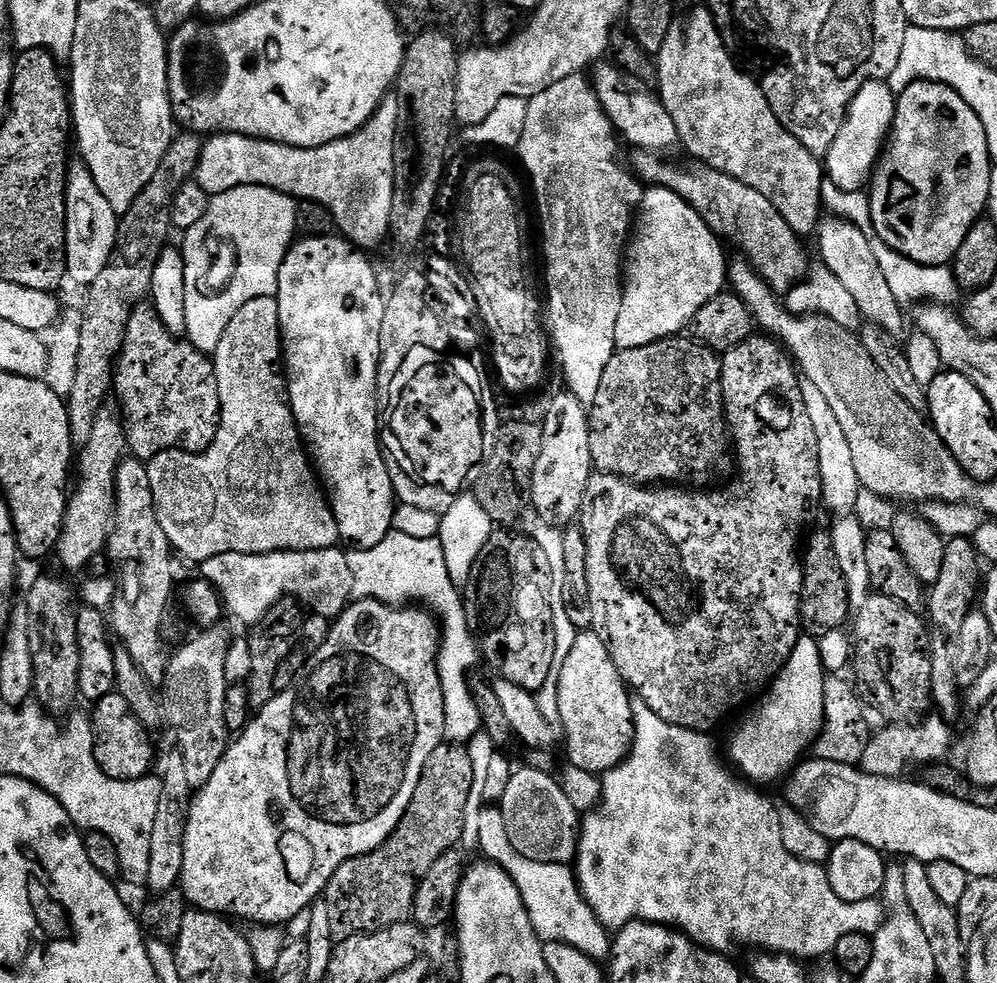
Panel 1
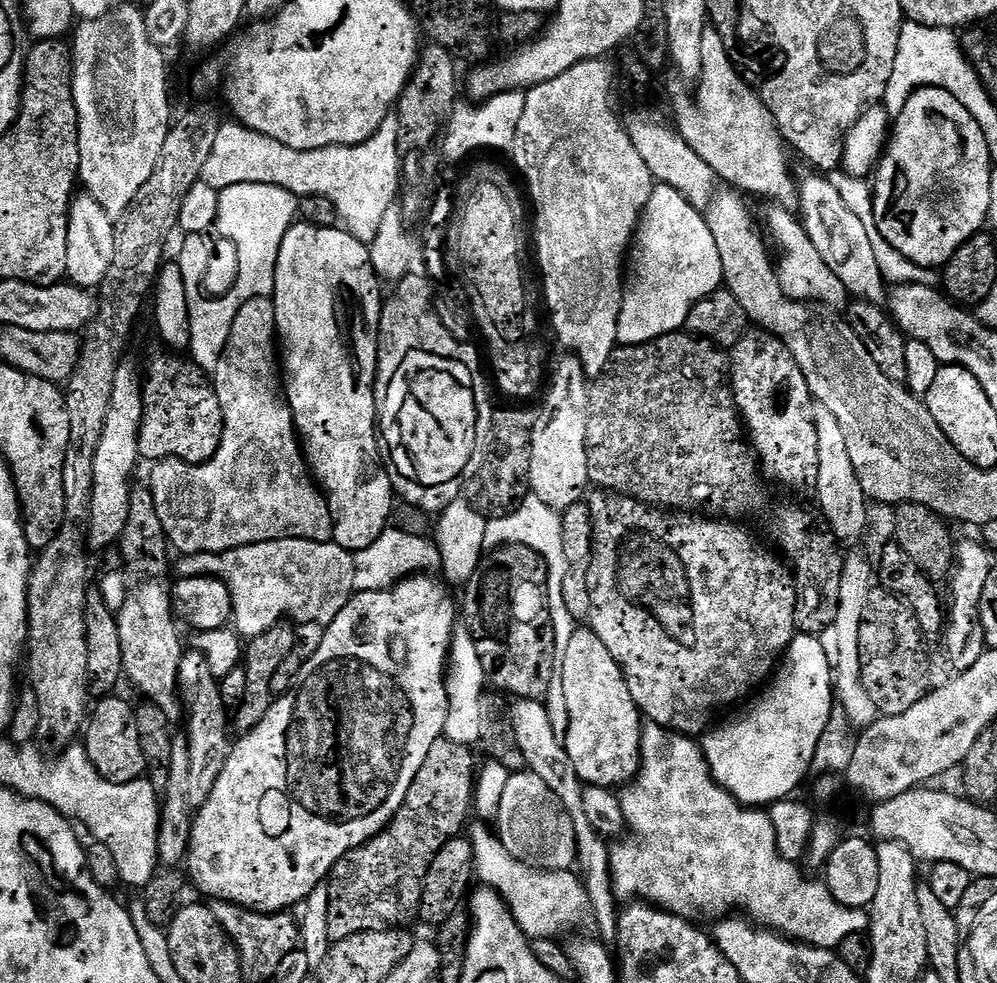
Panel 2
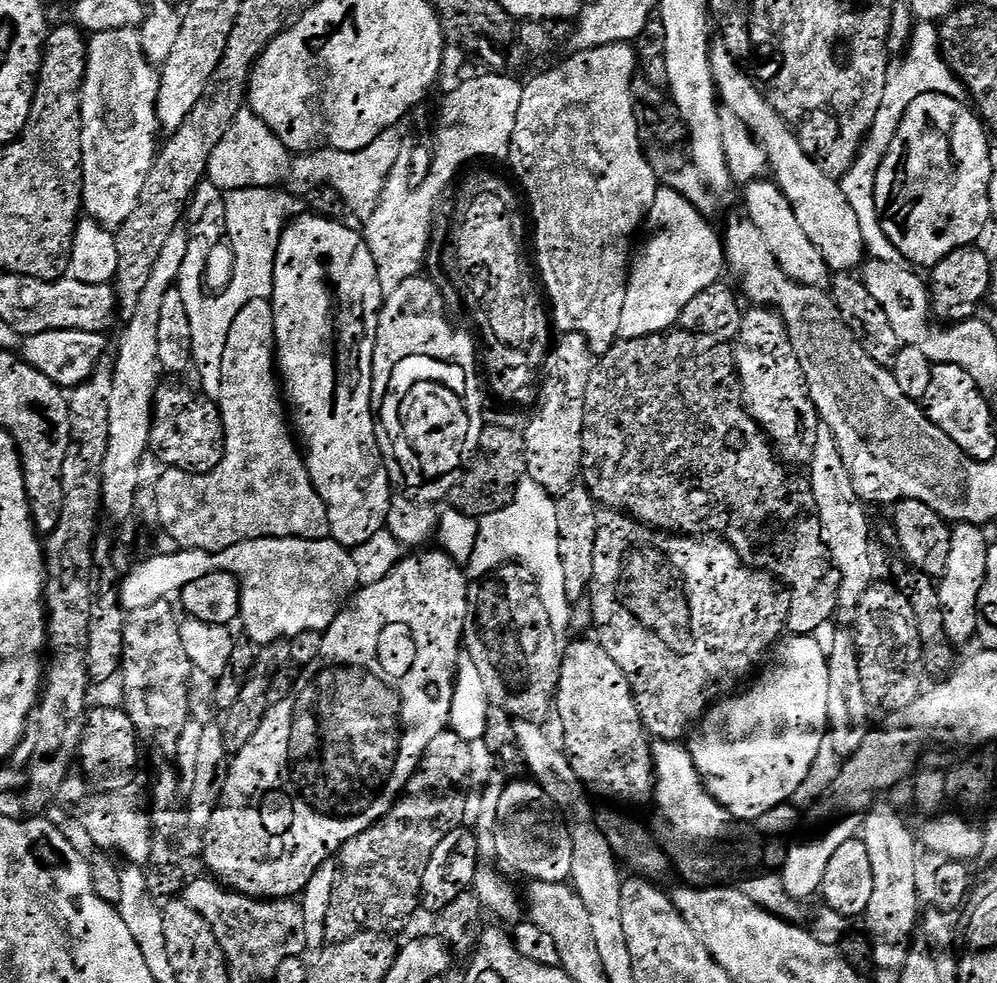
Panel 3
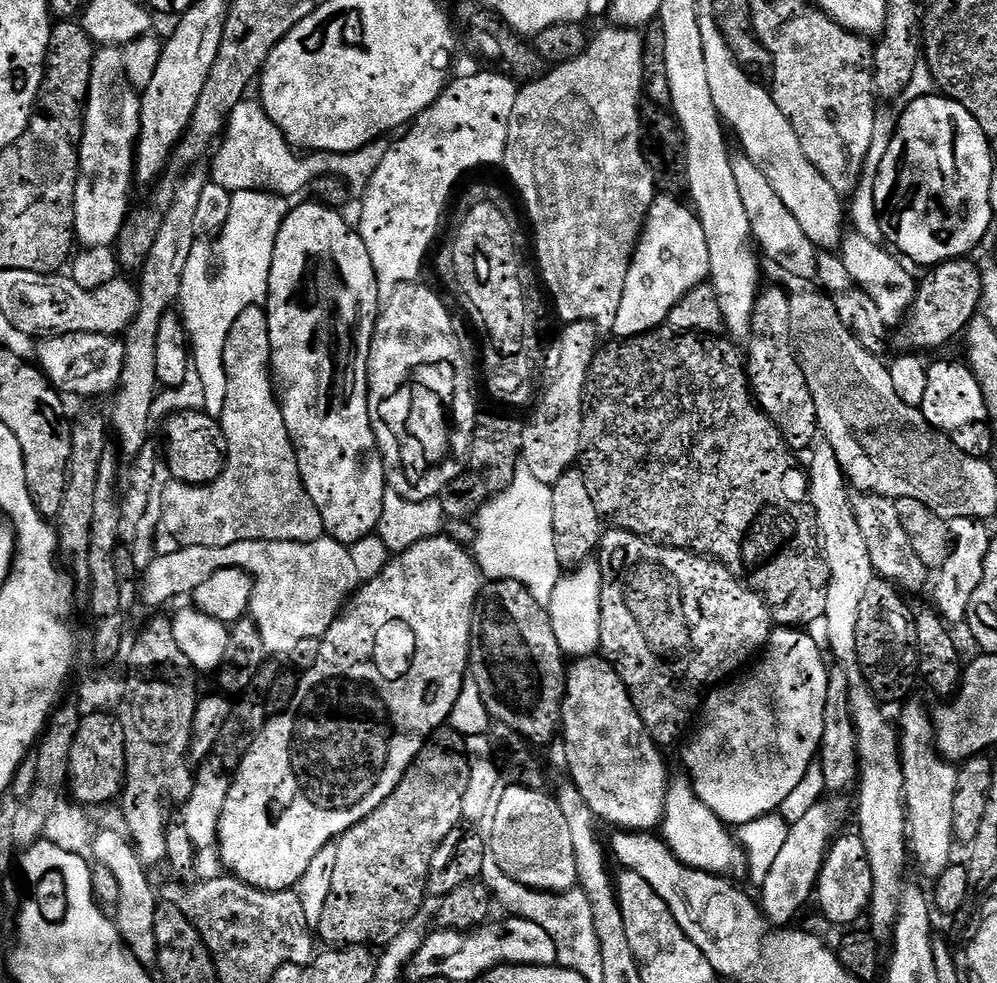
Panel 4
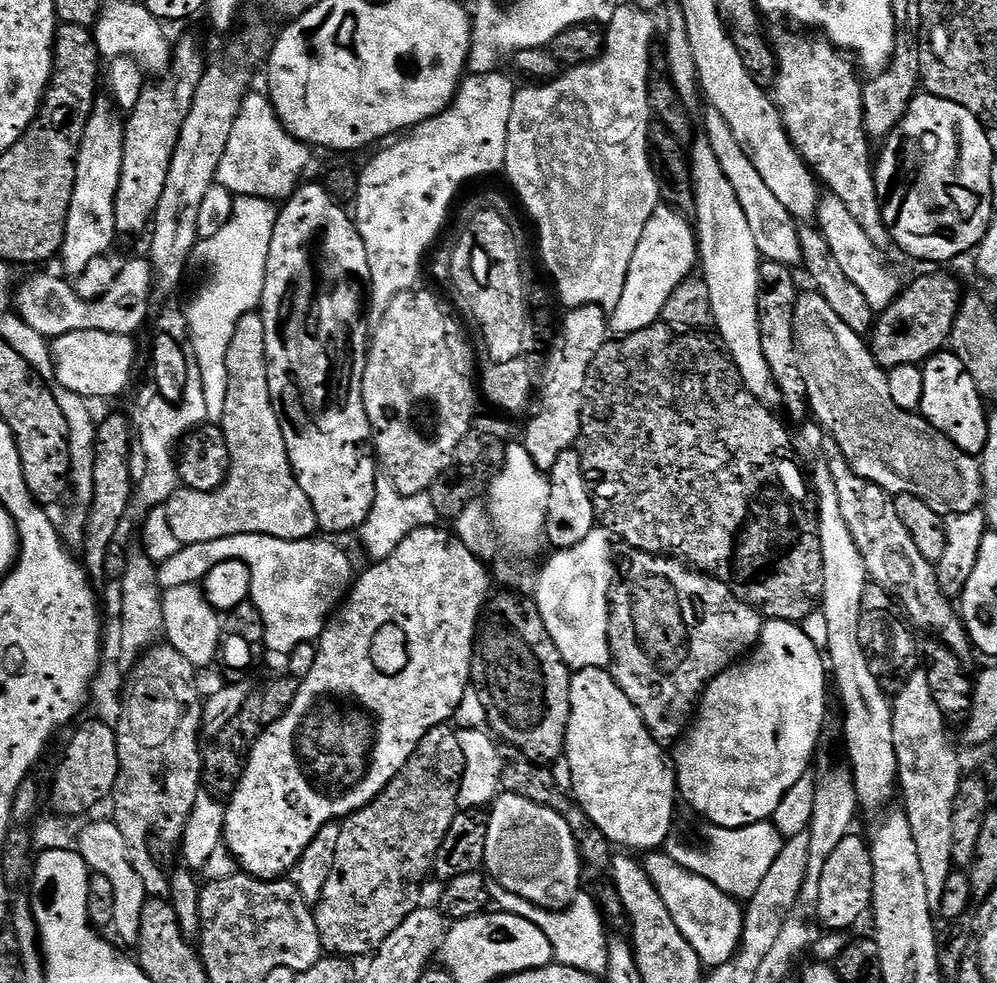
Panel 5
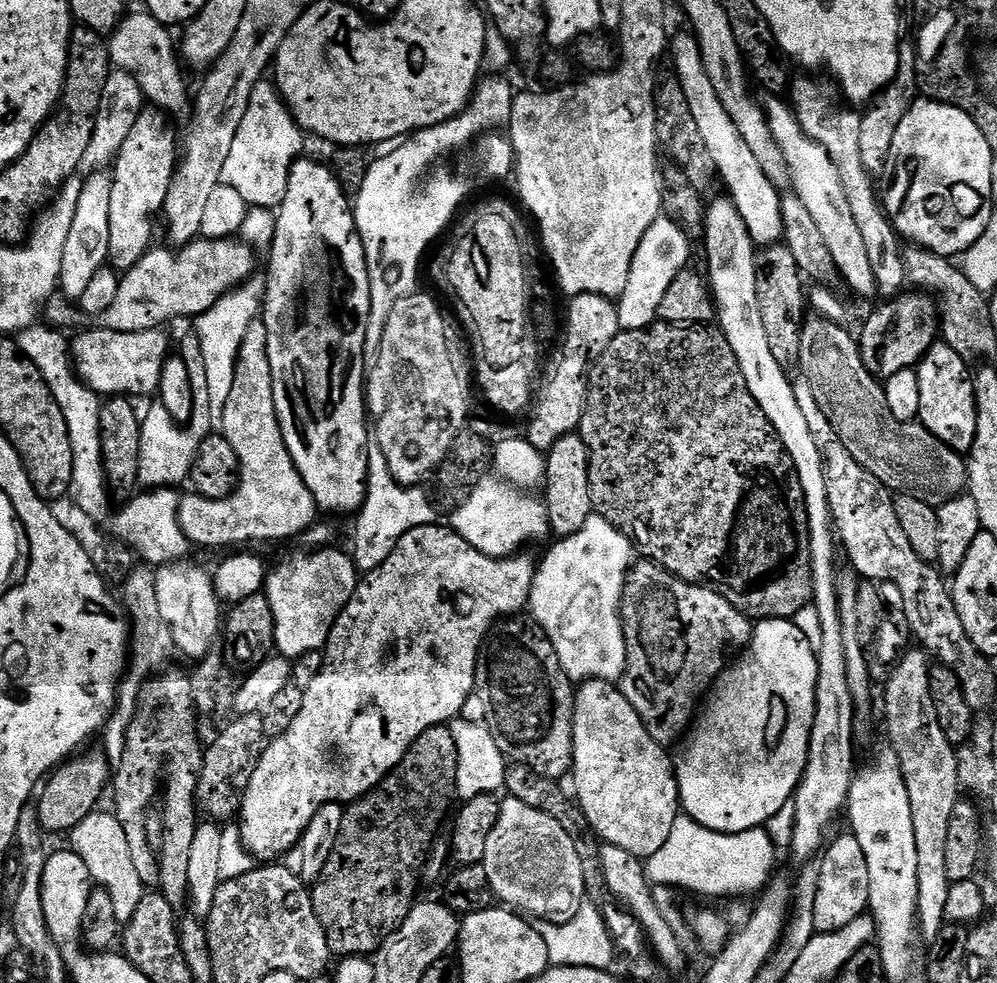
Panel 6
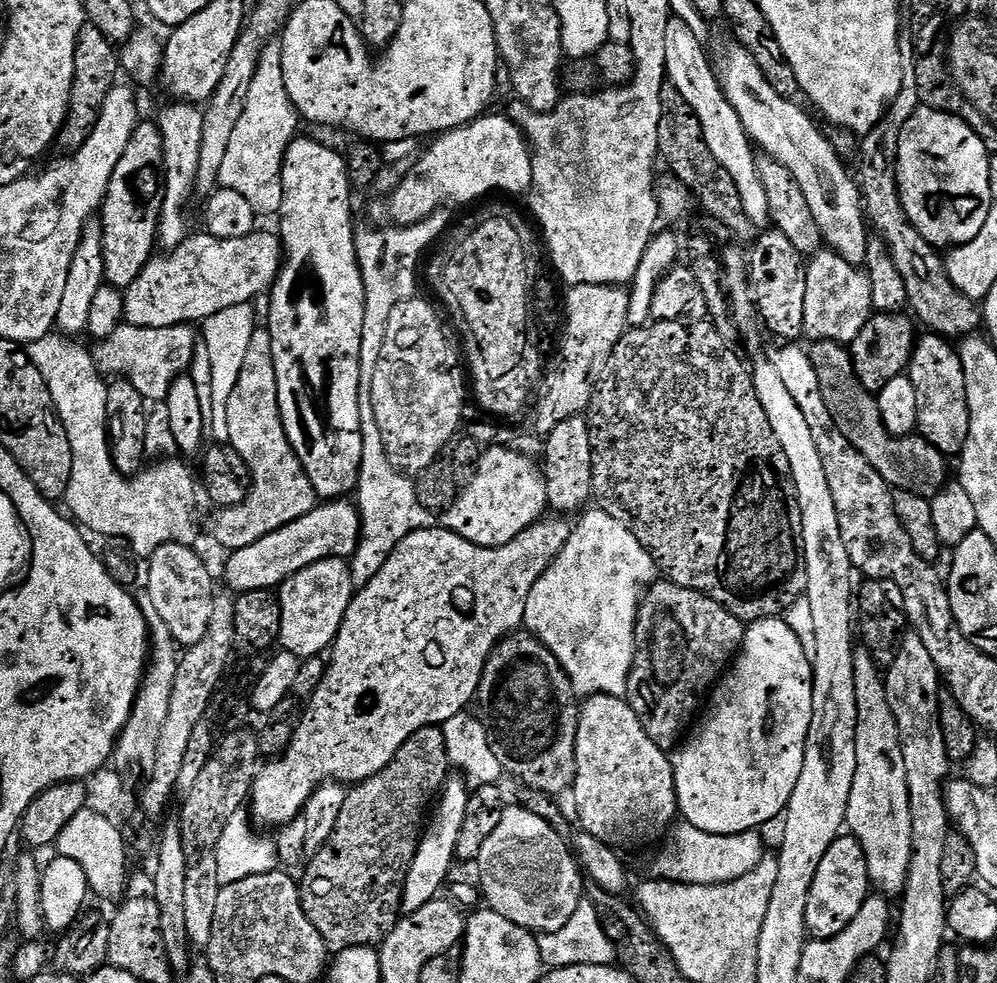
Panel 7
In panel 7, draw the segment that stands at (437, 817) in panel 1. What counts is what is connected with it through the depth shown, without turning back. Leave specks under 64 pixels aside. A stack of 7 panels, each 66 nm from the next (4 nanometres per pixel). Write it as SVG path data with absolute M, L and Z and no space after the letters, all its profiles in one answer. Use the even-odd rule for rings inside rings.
M433 726L406 738L398 754L394 754L392 761L378 770L378 774L347 789L333 834L316 856L307 861L308 869L304 872L304 880L302 878L301 902L305 915L325 940L329 953L337 954L350 947L379 946L396 929L402 918L400 903L404 897L404 883L420 845L426 817L450 779L448 770L450 761L443 727Z

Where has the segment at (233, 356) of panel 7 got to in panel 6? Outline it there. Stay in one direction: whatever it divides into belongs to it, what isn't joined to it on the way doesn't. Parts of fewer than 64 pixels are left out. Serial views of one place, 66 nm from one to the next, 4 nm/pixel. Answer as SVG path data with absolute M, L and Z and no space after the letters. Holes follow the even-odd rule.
M259 278L245 280L238 288L233 288L212 309L195 317L194 330L201 339L203 361L206 364L207 389L210 394L210 422L213 429L223 429L222 414L230 389L234 386L234 370L238 362L238 350L242 348L242 338L250 322L254 322L262 312L265 281Z

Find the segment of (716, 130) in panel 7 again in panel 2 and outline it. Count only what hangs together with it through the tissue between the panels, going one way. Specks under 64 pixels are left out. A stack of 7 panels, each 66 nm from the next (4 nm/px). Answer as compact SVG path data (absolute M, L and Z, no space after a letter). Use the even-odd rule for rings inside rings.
M772 206L768 212L768 232L772 235L771 243L780 247L780 260L778 256L778 275L780 277L780 288L784 295L791 300L797 300L803 304L826 304L829 308L843 309L849 303L850 293L846 286L842 286L842 278L826 266L822 254L818 254L817 248L810 242L810 237L801 219L789 209Z

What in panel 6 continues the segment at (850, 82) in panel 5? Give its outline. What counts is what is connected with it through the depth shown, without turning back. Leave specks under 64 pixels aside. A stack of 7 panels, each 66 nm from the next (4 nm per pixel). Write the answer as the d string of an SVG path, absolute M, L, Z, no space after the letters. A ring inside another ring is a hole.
M796 80L790 84L791 107L796 113L802 130L811 140L818 142L826 154L830 154L830 162L838 170L838 178L842 178L842 186L846 186L846 198L850 202L850 210L854 213L854 222L858 222L858 230L862 233L862 242L866 245L866 255L874 273L876 291L884 298L895 298L905 291L908 275L902 255L902 240L897 236L891 220L883 207L874 178L869 175L862 162L862 154L858 150L861 113L853 110L847 103L836 104L838 92L831 83L819 84L816 80Z

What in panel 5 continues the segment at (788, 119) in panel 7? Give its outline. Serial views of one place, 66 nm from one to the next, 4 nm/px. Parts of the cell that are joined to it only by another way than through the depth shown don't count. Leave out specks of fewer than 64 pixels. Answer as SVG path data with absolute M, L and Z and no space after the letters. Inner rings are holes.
M825 195L819 201L818 227L824 233L826 242L830 242L830 250L834 259L841 264L846 278L850 278L850 282L854 282L854 286L862 290L866 302L870 302L873 313L885 312L900 295L902 283L900 284L899 278L884 265L884 260L880 257L883 256L881 249L876 248L874 242L870 242L870 238L866 238L866 230L858 226L854 214L850 214L850 210L846 210L846 206L842 206L842 202L836 196Z

